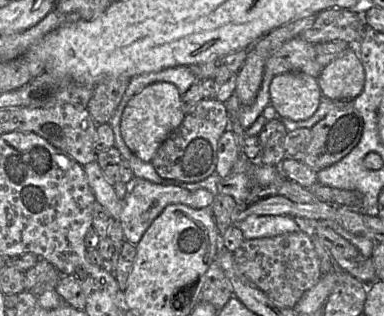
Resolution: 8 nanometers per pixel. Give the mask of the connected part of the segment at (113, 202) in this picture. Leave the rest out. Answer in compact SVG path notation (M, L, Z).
M94 160L84 167L88 185L90 186L95 199L110 213L113 219L121 224L123 235L127 242L137 245L152 222L170 204L183 204L194 209L211 207L215 196L206 189L187 190L173 185L162 185L150 182L141 178L134 178L132 184L125 184L126 196L120 200L115 193L113 185L105 178L98 162Z

